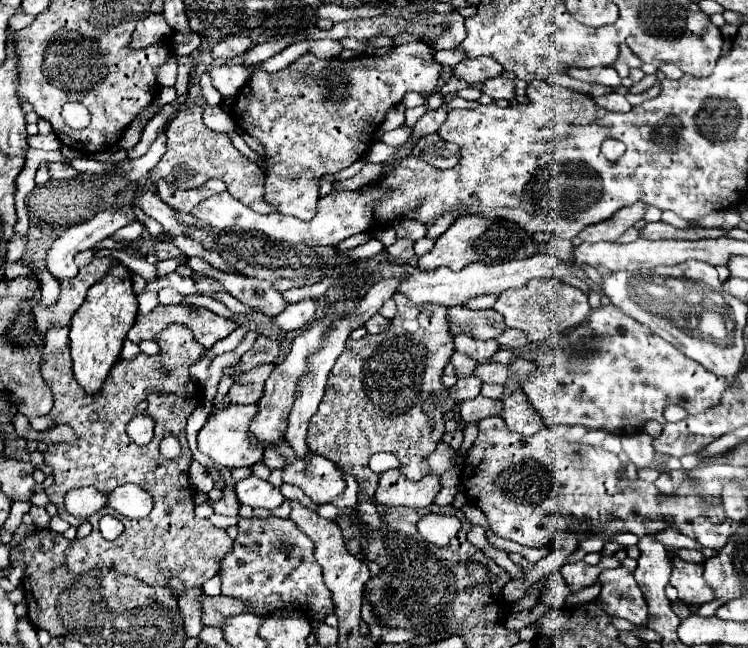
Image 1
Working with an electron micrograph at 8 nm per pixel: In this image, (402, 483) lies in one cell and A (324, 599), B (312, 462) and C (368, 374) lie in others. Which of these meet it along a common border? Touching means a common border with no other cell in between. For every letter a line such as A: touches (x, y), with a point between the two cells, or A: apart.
A: apart
B: apart
C: touches (409, 478)

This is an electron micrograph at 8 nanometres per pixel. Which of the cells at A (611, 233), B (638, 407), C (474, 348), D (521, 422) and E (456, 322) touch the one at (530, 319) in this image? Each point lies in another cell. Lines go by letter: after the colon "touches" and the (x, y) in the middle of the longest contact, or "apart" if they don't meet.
A: apart
B: touches (579, 325)
C: apart
D: apart
E: touches (501, 315)

